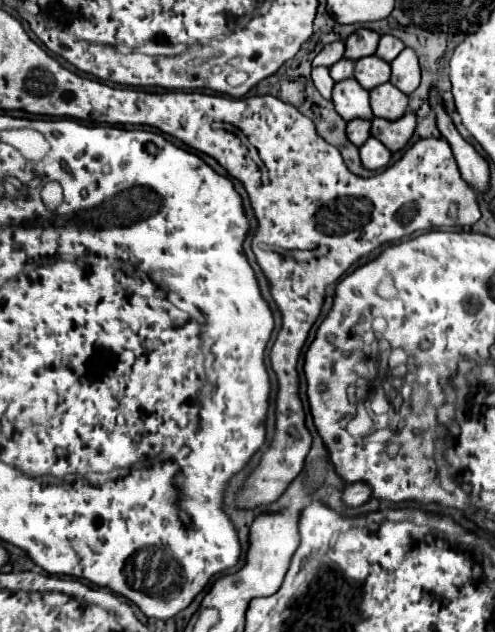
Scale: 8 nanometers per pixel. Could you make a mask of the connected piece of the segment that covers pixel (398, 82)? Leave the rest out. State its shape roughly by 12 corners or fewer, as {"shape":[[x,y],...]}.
{"shape":[[413,49],[391,61],[391,83],[405,95],[419,87]]}

